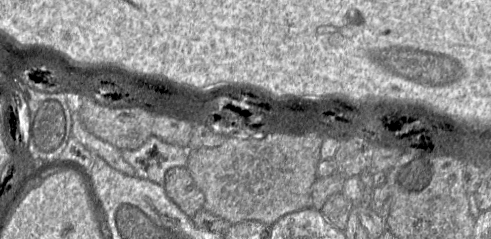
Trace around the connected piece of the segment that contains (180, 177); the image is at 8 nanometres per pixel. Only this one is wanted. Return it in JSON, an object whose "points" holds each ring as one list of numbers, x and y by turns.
{"points":[[173,167,166,172,164,190,189,218,203,208,204,194,197,187,186,167]]}

